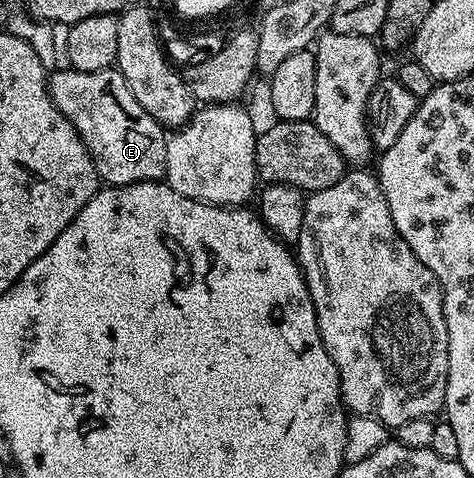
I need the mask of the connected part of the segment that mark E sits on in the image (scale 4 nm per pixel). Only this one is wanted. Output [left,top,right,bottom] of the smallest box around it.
[48,68,169,186]

